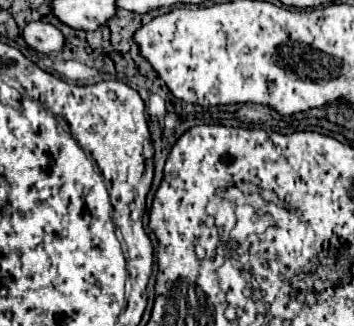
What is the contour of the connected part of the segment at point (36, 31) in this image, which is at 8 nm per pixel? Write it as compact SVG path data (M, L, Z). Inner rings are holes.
M44 21L28 23L24 29L24 39L32 49L46 53L46 55L62 51L62 47L64 47L62 31L50 23L44 23Z

